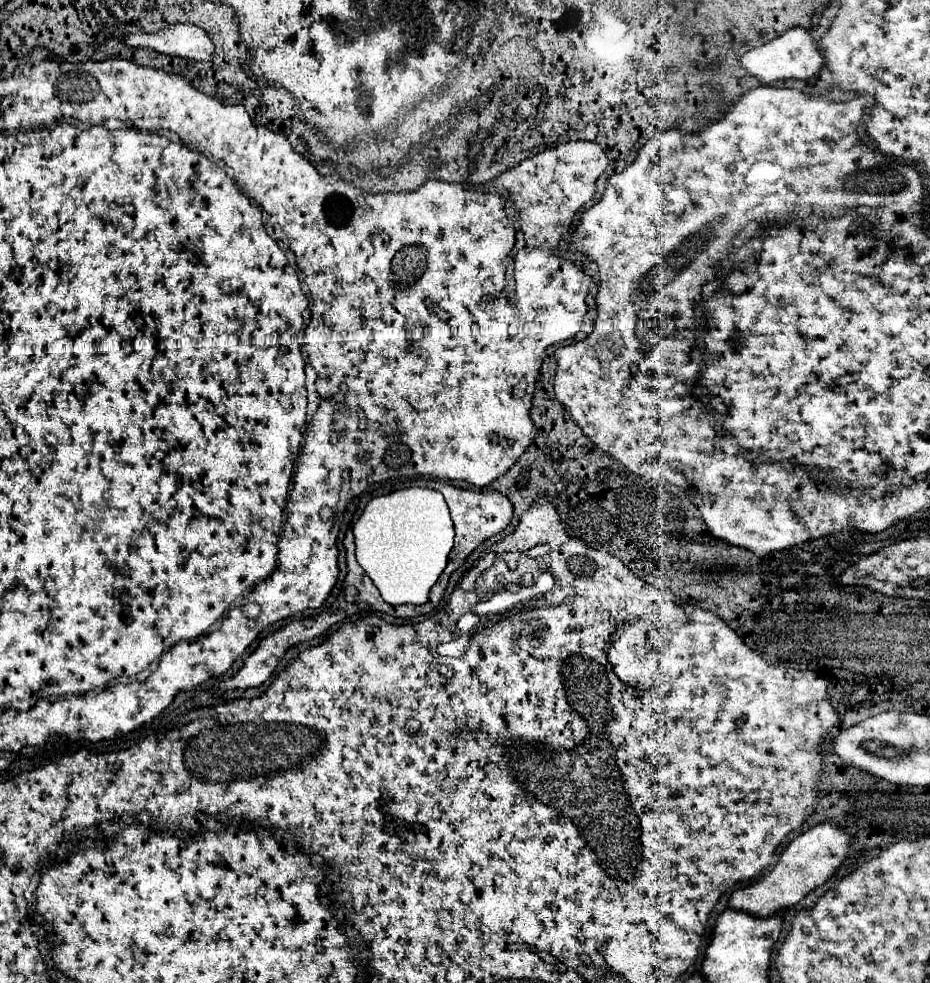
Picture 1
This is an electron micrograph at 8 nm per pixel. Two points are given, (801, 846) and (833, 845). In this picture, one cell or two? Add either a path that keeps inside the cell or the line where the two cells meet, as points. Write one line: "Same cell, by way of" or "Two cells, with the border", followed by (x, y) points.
Same cell, by way of (818, 845)

